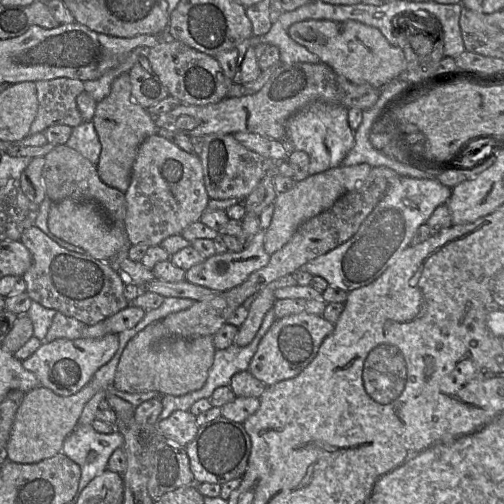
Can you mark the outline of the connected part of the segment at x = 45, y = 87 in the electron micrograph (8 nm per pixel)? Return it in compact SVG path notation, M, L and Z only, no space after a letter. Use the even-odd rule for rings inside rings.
M66 77L35 82L38 110L31 124L29 136L41 133L54 125L72 128L84 122L76 98L84 91L84 83Z

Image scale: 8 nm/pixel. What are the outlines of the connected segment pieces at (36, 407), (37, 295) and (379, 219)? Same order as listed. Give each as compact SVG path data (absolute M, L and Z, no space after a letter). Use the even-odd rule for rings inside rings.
M87 384L73 395L60 396L40 385L27 392L16 412L10 437L5 446L8 460L31 464L61 452L65 439L77 427L85 404L101 389L102 387Z
M35 225L22 233L20 241L30 251L32 256L32 264L22 276L26 283L26 292L32 300L44 307L73 317L87 326L93 326L131 304L124 297L124 283L119 271L114 270L109 263L59 246Z
M401 176L389 186L385 196L348 241L303 265L300 269L320 276L332 286L350 292L380 277L411 244L418 228L427 223L434 210L447 204L452 190L435 177L417 179Z

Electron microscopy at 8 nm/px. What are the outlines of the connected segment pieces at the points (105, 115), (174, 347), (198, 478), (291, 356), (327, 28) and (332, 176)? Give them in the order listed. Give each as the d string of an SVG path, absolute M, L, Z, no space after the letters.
M128 73L118 76L108 96L97 103L92 123L101 144L98 175L105 184L125 193L130 185L132 167L140 145L147 137L156 134L158 129L154 118L133 100Z
M154 323L148 325L127 343L117 365L113 386L136 393L156 391L161 395L181 396L201 389L214 363L216 348L213 336L195 339L153 339Z
M223 415L200 426L195 438L185 447L196 483L223 484L242 478L247 470L252 442L243 423Z
M305 312L276 319L260 341L249 371L266 386L294 378L313 361L322 342L333 330L334 324L322 316Z
M304 20L292 24L288 34L295 42L316 54L322 63L354 84L381 88L397 79L406 67L402 49L389 43L379 29L355 20Z
M368 164L330 168L324 172L309 175L305 180L296 182L292 189L277 194L271 223L264 235L265 251L272 255L280 250L289 242L302 223L328 210L340 197L355 189L367 178L371 168Z

